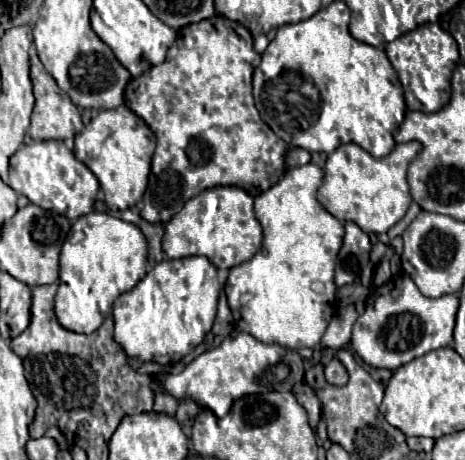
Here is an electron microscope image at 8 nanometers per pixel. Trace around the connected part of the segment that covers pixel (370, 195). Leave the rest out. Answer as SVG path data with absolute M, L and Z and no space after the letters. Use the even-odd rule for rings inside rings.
M354 142L338 146L326 160L324 184L318 190L318 202L340 222L356 222L368 234L388 232L398 220L404 218L412 204L406 174L408 164L420 150L420 142L406 142L396 144L396 148L384 158L372 158Z

